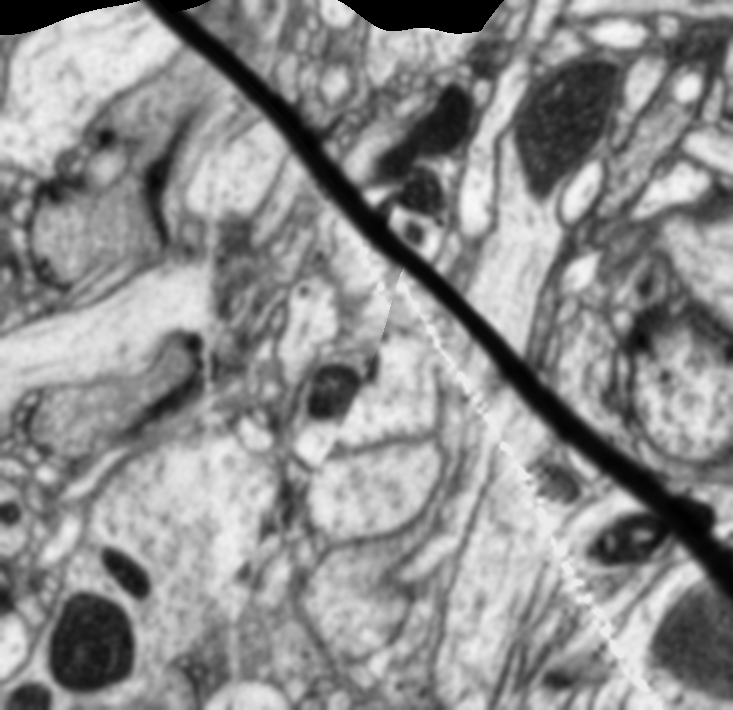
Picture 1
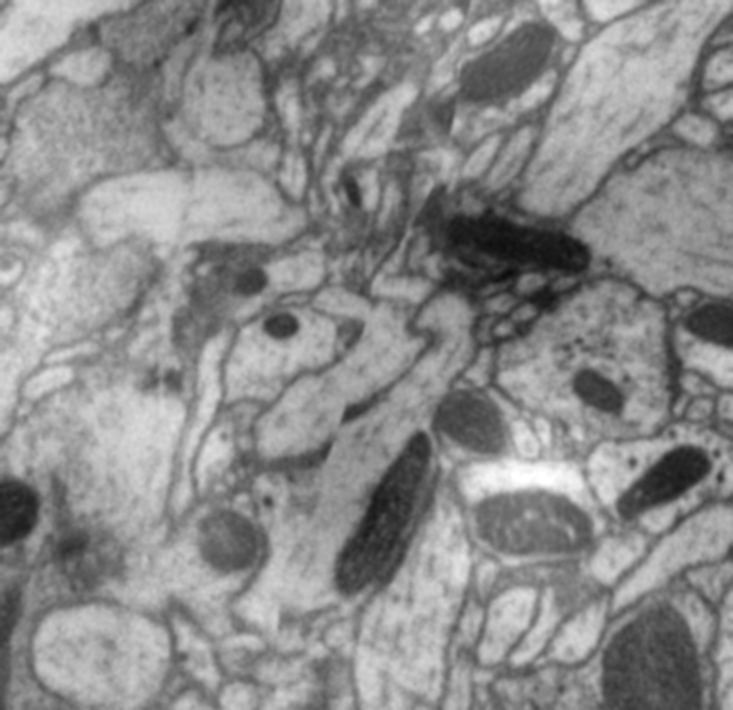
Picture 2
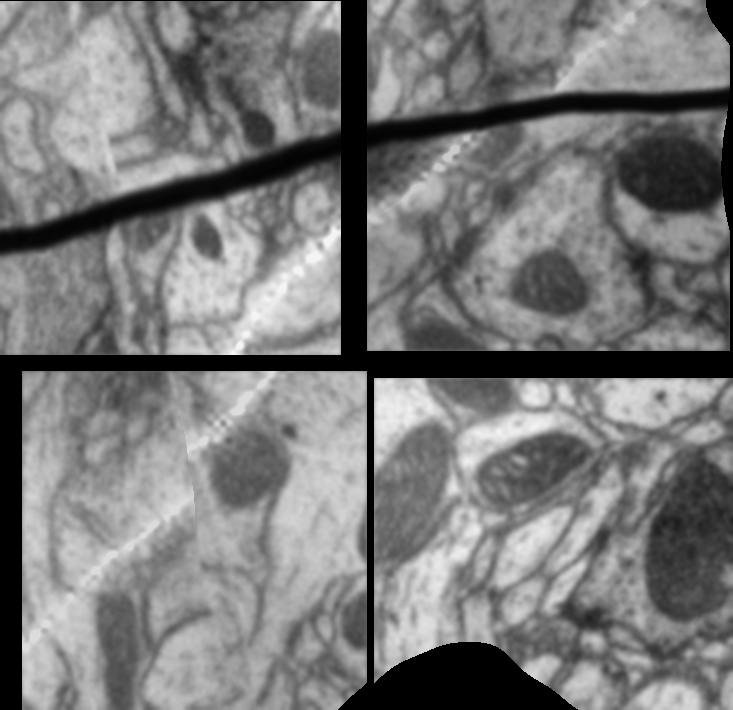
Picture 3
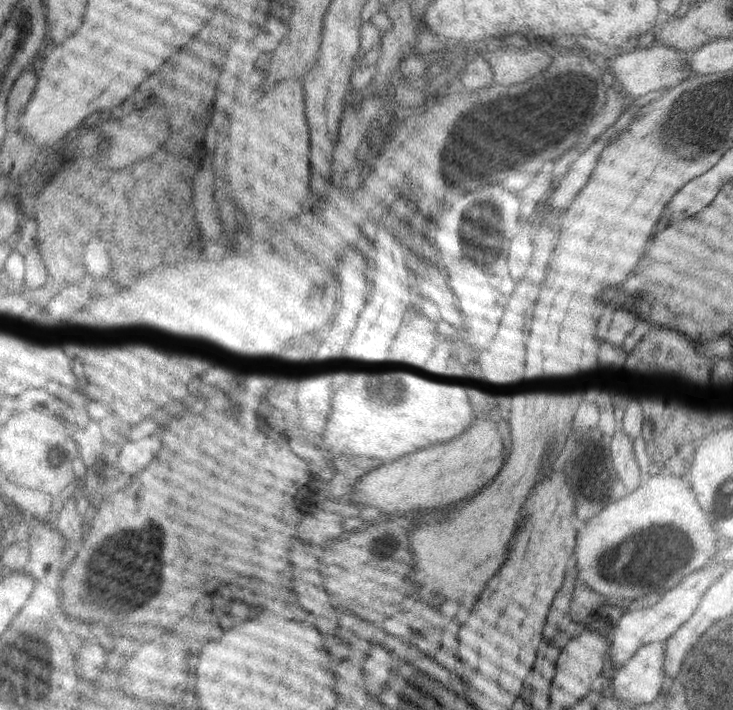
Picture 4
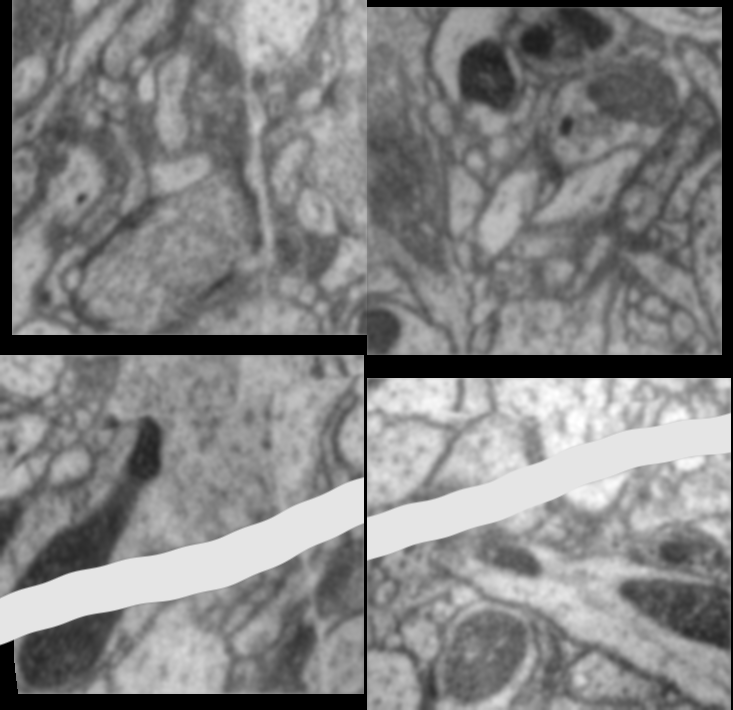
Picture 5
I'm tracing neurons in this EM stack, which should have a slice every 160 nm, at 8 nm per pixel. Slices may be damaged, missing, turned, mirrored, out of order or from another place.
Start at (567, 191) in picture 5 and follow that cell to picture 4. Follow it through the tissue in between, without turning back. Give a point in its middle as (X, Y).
(699, 194)

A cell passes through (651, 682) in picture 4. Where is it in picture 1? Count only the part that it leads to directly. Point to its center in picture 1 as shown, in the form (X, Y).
(612, 692)

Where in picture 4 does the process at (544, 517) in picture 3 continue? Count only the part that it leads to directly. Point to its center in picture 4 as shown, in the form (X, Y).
(586, 658)

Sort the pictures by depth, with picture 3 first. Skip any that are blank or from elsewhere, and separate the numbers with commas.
3, 2, 4, 1, 5

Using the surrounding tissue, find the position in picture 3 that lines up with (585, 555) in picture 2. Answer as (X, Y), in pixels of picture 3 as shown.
(618, 462)

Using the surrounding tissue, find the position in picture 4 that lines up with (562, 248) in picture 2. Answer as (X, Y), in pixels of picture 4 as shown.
(616, 299)

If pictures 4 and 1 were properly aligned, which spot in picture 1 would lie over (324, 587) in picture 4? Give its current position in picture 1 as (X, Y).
(278, 630)

